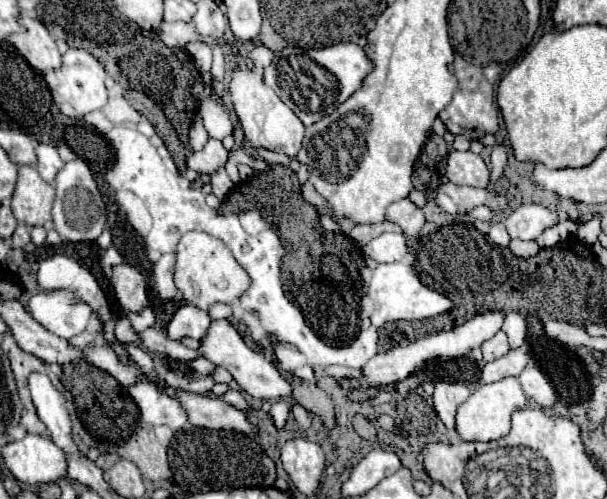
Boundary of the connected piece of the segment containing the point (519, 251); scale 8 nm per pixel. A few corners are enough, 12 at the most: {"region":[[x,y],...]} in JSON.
{"region":[[512,239],[509,251],[515,257],[533,257],[540,247],[534,240]]}

